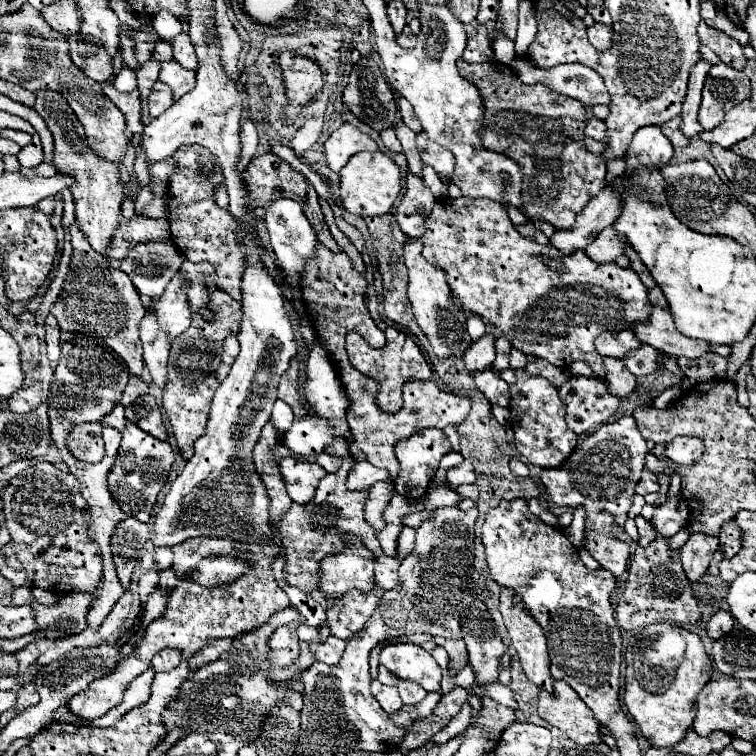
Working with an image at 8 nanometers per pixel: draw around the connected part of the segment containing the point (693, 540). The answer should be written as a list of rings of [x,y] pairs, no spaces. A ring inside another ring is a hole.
[[[693,533],[689,537],[685,547],[681,549],[681,563],[689,581],[697,581],[707,571],[709,561],[717,547],[719,547],[717,537],[705,533]]]

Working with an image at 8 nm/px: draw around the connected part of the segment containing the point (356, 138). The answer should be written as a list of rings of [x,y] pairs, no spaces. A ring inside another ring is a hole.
[[[345,123],[337,131],[333,131],[331,137],[325,141],[327,167],[331,171],[339,173],[345,167],[347,159],[351,159],[359,151],[371,151],[373,153],[373,151],[379,151],[379,147],[369,135],[357,131],[349,123]]]

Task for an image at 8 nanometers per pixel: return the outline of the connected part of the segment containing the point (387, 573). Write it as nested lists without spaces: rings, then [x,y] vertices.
[[[381,555],[375,561],[375,581],[383,589],[393,589],[399,583],[399,579],[397,579],[397,567],[399,567],[399,559]]]

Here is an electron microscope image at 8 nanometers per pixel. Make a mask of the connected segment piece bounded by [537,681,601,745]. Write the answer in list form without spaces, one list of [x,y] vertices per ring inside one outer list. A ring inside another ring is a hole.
[[[555,681],[551,695],[547,691],[541,691],[537,713],[547,723],[565,731],[567,737],[577,745],[601,743],[599,723],[595,721],[589,707],[585,707],[585,703],[577,699],[577,693],[567,683]]]

